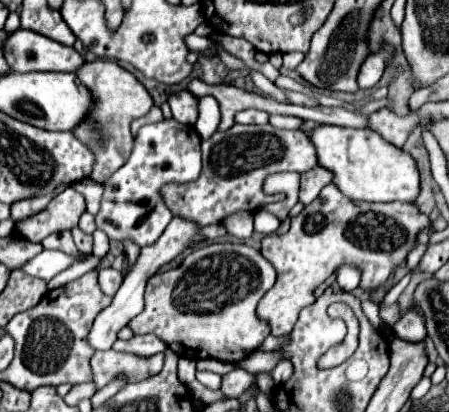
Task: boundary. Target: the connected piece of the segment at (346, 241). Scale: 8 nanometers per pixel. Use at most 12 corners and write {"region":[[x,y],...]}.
{"region":[[326,185],[260,253],[258,315],[292,331],[342,263],[382,287],[430,219]]}

